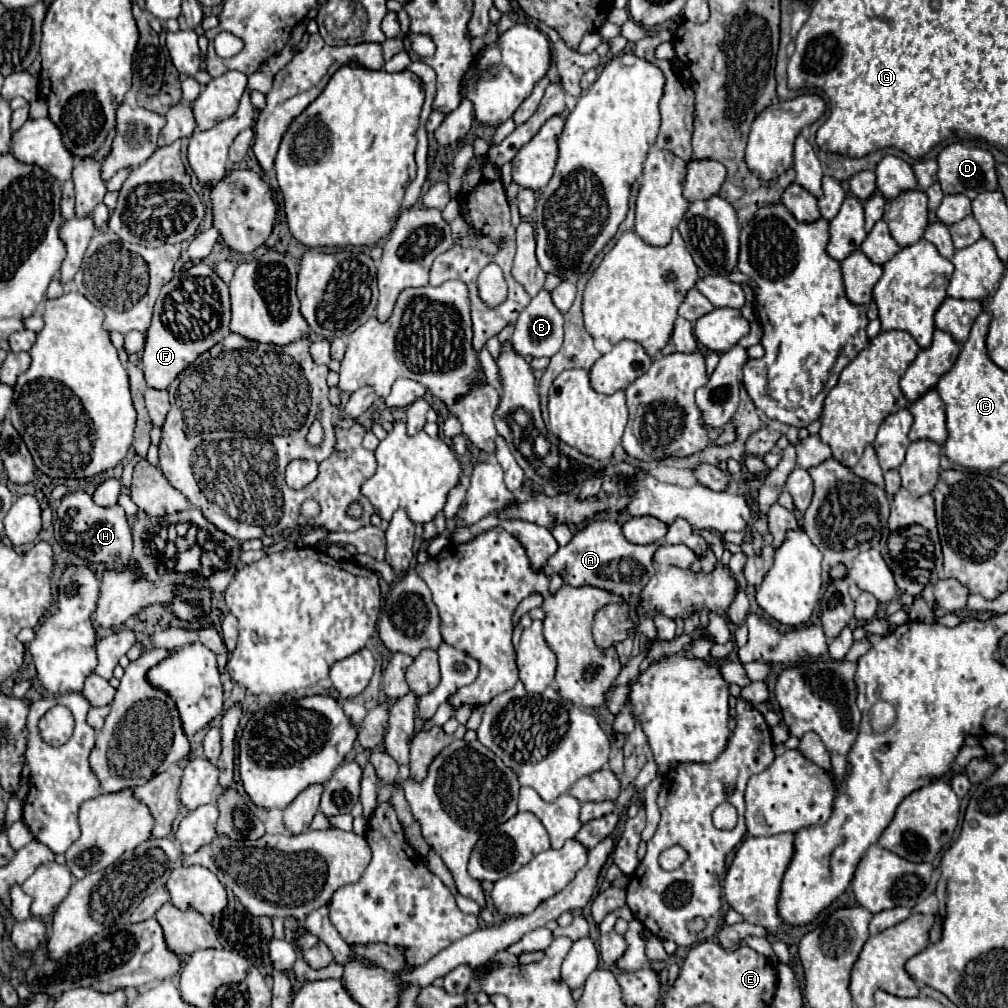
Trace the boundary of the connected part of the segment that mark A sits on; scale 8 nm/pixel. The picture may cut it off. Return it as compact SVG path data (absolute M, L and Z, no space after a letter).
M595 520L583 530L575 532L567 546L561 546L553 556L549 556L543 564L543 572L545 576L559 574L563 584L575 588L593 586L623 598L625 594L633 594L633 590L641 590L641 586L645 586L645 582L649 582L649 578L655 574L653 550L657 550L657 544L639 546L627 542L617 522Z

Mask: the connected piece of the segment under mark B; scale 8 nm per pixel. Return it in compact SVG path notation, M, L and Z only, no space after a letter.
M541 290L519 314L511 344L525 360L551 358L559 352L563 346L563 314L555 308L547 290Z

